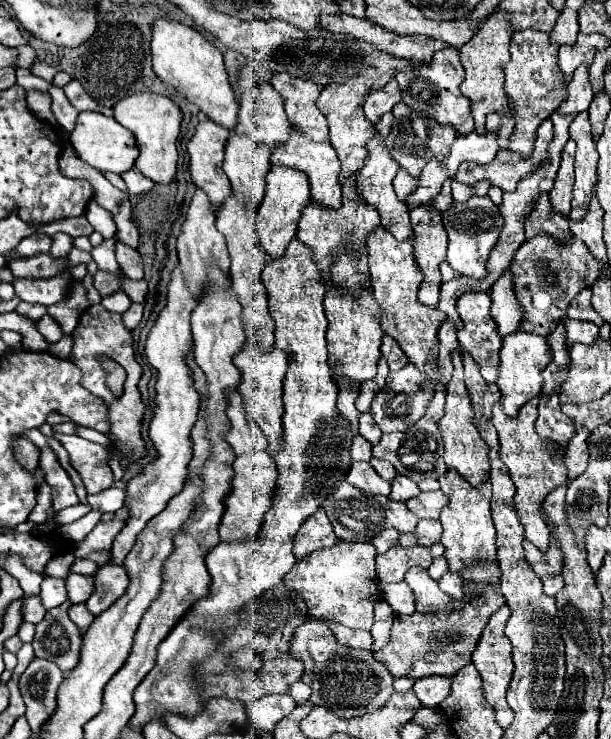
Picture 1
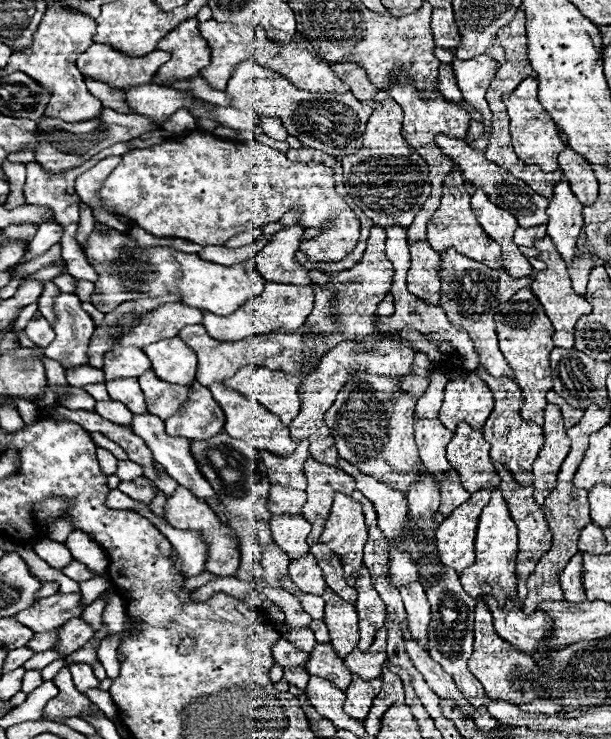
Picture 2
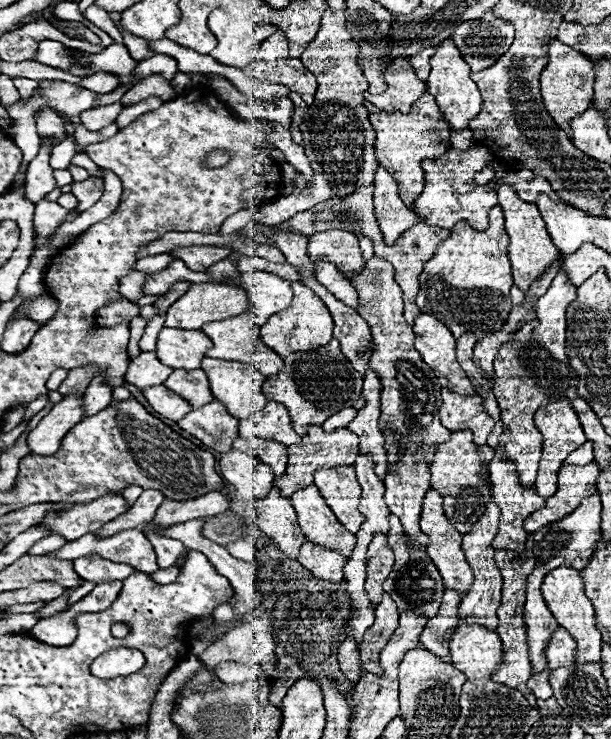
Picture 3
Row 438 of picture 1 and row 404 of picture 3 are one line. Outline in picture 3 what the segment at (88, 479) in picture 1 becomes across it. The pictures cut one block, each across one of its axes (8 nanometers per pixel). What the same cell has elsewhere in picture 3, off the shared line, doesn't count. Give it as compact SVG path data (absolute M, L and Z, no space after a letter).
M68 394L58 402L48 416L28 434L28 446L32 454L50 456L60 448L66 432L84 418L84 394Z

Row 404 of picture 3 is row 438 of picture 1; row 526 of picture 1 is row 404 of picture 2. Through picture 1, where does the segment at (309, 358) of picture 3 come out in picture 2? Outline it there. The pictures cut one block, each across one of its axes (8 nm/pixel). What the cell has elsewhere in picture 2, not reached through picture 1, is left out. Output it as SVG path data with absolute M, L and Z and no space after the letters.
M244 366L242 370L238 370L232 378L224 380L224 386L242 392L242 396L260 402L266 410L274 412L280 416L280 420L284 424L288 424L290 420L296 418L298 410L300 410L300 396L298 396L298 388L302 384L302 380L312 372L314 368L302 368L302 374L286 374L280 370L270 370L270 368L262 368L262 366Z

